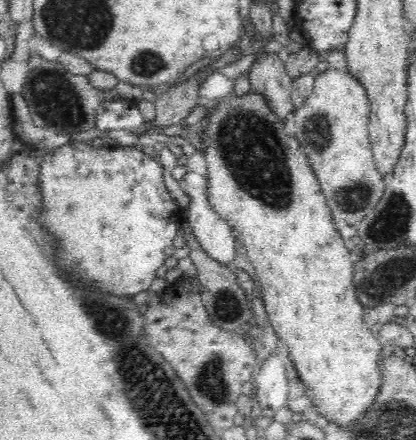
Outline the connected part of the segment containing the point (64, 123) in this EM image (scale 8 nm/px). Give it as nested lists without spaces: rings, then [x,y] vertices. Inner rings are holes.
[[[35,54],[28,59],[28,66],[30,72],[22,95],[37,128],[43,128],[49,134],[71,135],[96,126],[96,109],[109,98],[107,91],[93,87],[88,76],[67,72],[61,63],[50,65]]]

